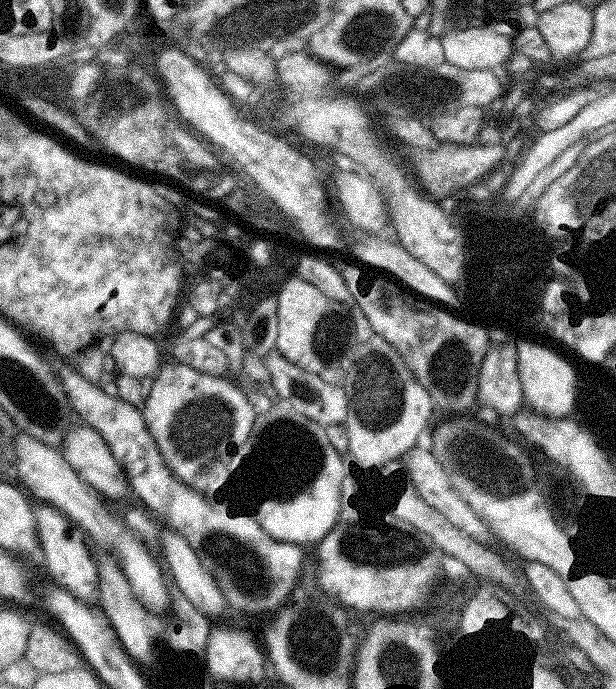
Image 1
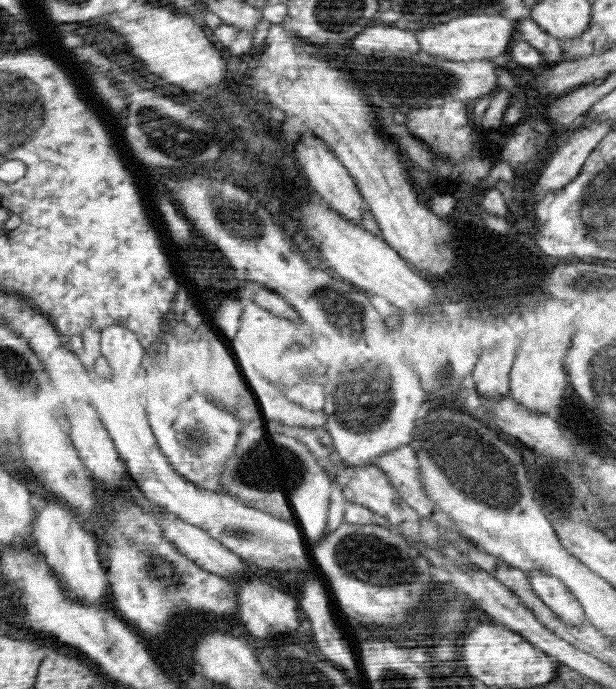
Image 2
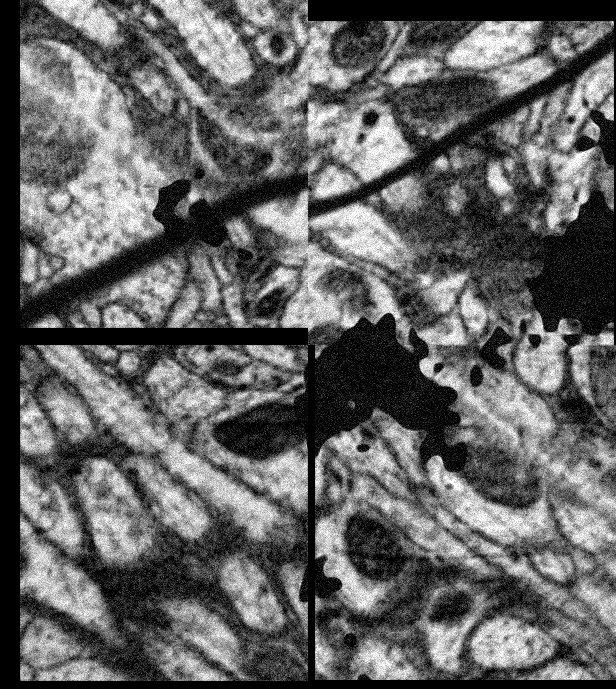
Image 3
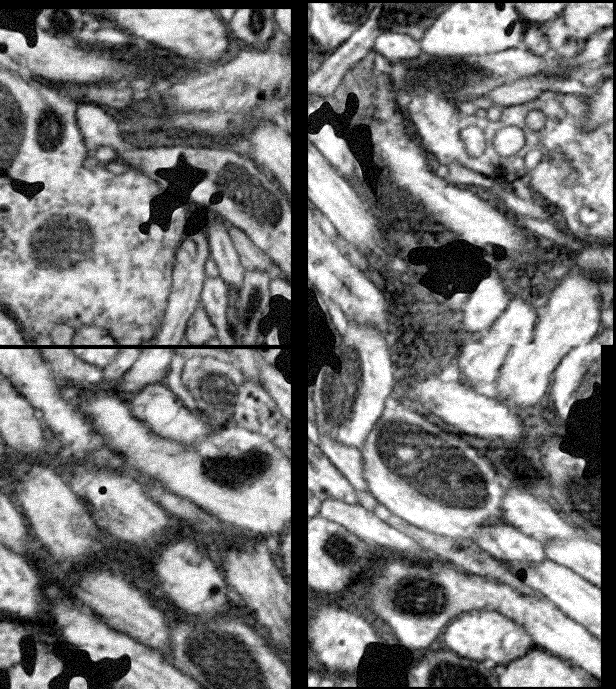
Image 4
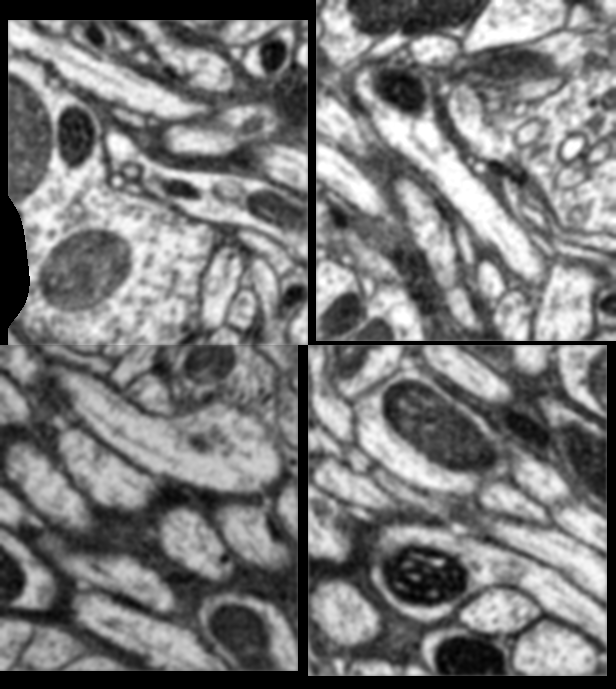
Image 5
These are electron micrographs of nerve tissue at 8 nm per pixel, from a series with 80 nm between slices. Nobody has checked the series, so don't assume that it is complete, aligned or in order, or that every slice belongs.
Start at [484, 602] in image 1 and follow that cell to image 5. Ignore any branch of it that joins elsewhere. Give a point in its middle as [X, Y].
[500, 611]

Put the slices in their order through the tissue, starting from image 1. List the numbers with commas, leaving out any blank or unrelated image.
1, 2, 3, 4, 5

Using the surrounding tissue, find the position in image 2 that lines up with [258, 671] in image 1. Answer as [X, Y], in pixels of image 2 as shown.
[301, 637]

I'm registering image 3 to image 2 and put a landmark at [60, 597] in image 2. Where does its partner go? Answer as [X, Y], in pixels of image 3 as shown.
[44, 566]

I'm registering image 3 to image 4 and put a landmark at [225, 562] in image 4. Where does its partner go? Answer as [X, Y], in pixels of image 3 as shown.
[266, 551]

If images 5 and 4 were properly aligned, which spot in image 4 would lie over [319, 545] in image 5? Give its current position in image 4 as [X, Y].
[312, 562]

